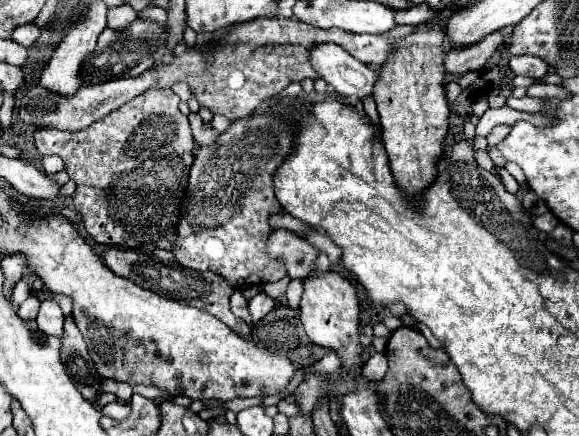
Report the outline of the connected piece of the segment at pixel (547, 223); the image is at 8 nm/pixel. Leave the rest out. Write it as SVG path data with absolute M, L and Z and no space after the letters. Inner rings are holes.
M549 211L549 213L545 213L545 215L541 215L541 217L535 217L533 219L533 223L535 223L535 227L539 229L539 231L545 231L545 233L549 233L557 223L559 223L559 219Z

